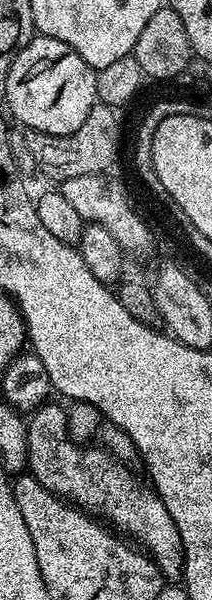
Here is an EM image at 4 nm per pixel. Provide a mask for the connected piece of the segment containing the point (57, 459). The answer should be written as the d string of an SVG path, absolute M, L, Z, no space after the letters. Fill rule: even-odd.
M54 403L42 405L30 414L27 421L27 469L30 476L35 477L50 493L56 493L64 501L92 515L98 515L100 518L108 517L116 525L114 528L120 534L126 535L147 556L155 560L155 565L163 573L164 578L182 578L183 540L181 531L177 531L177 523L173 523L173 515L169 515L158 493L142 476L141 478L135 477L134 471L127 466L130 464L124 463L114 453L103 447L87 449L91 447L84 447L76 441L68 433L67 416L68 410Z

